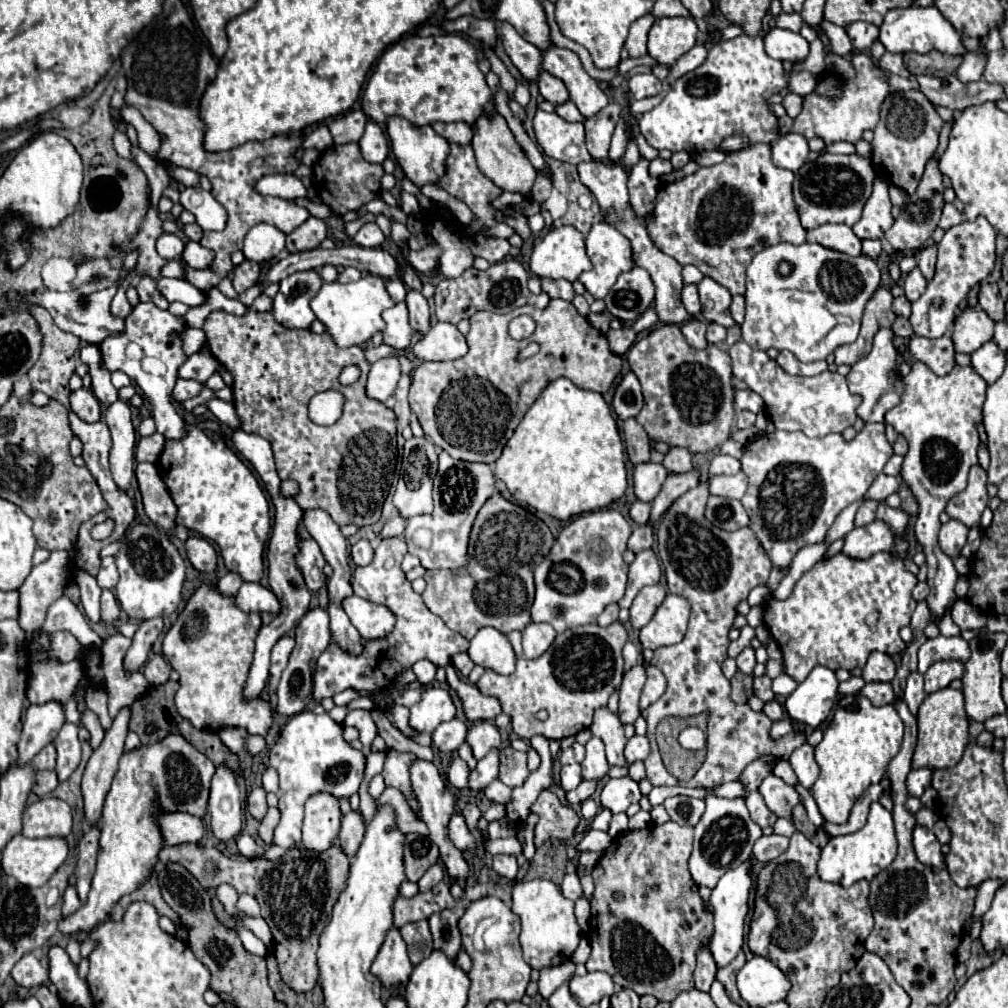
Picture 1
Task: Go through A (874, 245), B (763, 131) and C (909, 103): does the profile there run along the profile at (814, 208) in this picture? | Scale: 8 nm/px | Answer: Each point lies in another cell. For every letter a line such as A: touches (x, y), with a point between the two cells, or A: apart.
A: apart
B: apart
C: touches (873, 168)

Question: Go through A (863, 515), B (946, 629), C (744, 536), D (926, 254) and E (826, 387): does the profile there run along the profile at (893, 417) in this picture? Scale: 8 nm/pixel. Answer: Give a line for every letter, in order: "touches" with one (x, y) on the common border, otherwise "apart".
A: apart
B: touches (943, 616)
C: apart
D: apart
E: apart

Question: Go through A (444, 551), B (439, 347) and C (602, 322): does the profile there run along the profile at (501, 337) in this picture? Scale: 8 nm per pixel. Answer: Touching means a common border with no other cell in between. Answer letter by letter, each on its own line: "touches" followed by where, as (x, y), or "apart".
A: touches (461, 459)
B: touches (454, 358)
C: touches (594, 326)

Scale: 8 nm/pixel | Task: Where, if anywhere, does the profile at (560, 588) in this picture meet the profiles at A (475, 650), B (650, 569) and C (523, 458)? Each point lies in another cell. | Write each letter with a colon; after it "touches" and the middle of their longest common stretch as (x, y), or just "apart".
A: apart
B: touches (625, 585)
C: touches (589, 511)

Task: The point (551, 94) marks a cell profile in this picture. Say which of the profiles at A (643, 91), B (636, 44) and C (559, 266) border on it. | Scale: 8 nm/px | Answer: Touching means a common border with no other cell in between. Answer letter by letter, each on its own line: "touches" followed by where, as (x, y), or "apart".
A: apart
B: apart
C: apart

